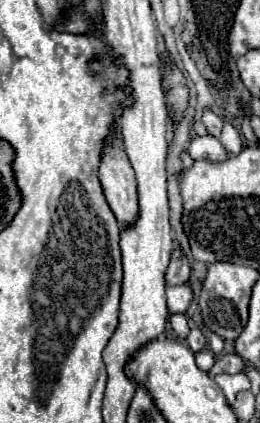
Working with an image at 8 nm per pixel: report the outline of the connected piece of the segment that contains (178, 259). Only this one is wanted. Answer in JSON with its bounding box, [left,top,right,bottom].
[166,249,192,285]

